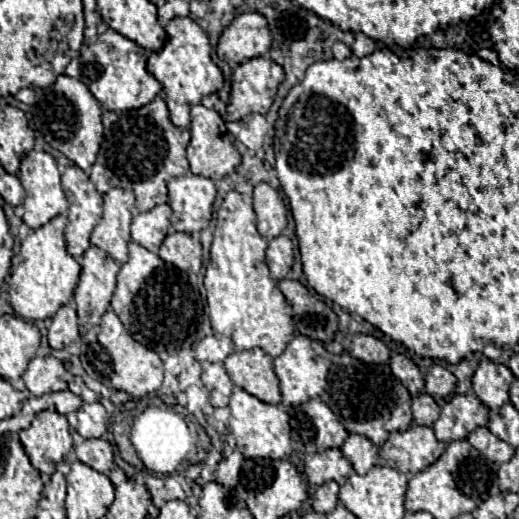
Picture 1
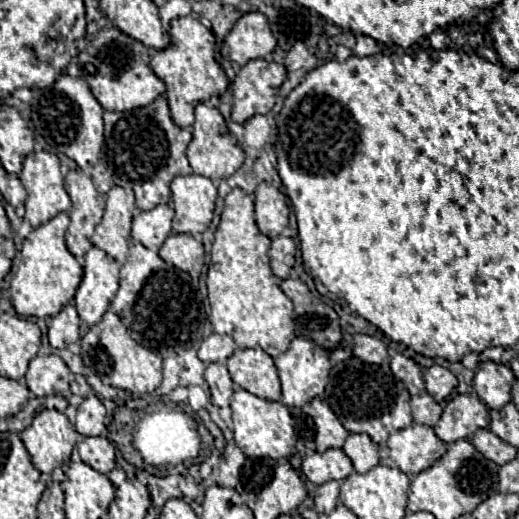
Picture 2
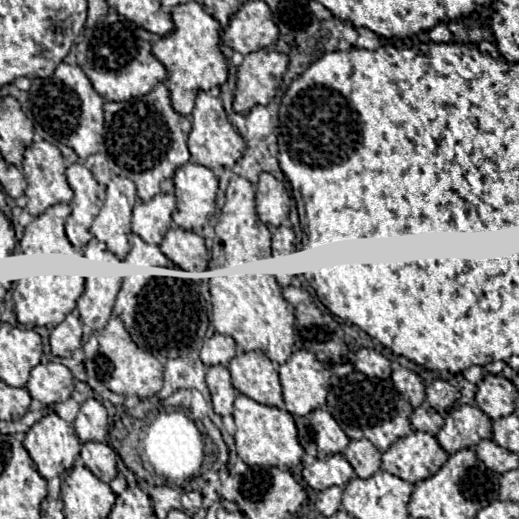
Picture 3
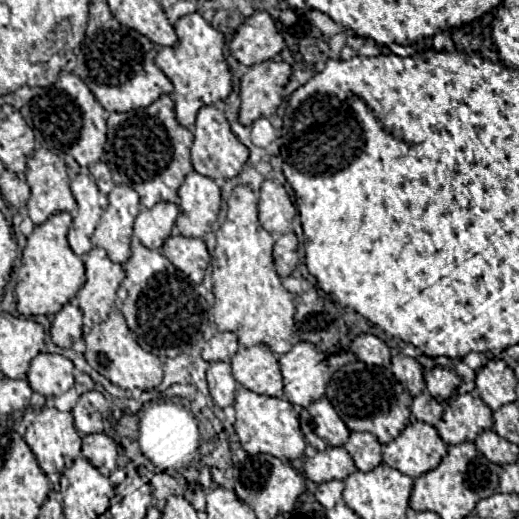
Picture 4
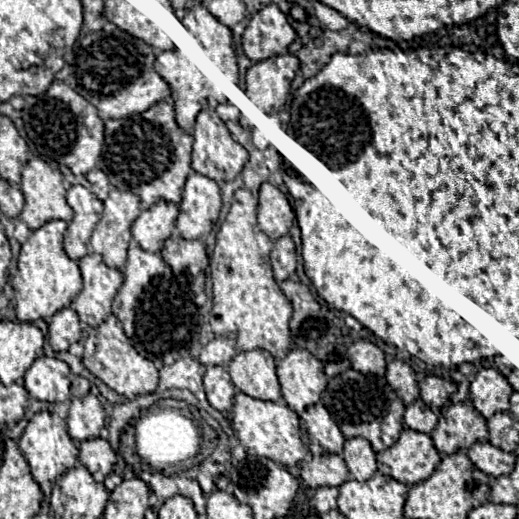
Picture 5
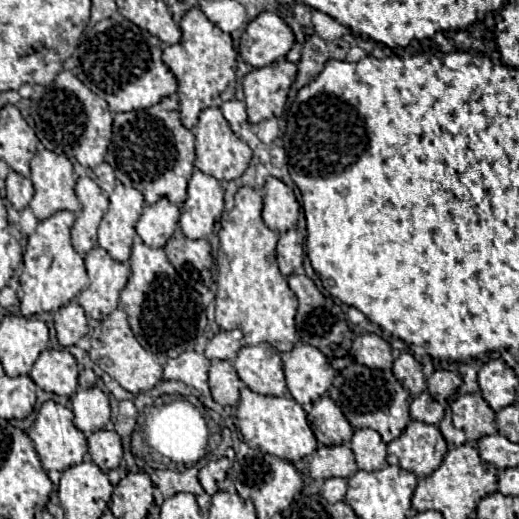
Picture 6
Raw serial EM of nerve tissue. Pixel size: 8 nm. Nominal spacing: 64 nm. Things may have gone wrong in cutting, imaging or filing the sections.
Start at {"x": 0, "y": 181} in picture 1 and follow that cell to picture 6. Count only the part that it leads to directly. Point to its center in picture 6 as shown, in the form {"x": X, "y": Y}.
{"x": 19, "y": 190}

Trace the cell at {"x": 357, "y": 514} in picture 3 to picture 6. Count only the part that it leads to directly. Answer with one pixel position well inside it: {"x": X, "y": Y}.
{"x": 384, "y": 499}

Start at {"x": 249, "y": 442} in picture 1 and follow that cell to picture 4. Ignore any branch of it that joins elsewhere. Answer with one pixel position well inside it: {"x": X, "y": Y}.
{"x": 265, "y": 425}

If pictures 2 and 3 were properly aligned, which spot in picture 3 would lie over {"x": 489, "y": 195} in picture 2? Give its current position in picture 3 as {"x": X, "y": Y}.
{"x": 488, "y": 186}

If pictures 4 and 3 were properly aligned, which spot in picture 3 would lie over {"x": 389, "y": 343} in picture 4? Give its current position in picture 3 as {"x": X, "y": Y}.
{"x": 390, "y": 357}

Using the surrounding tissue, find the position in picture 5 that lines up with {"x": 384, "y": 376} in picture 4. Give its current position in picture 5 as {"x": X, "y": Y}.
{"x": 378, "y": 383}

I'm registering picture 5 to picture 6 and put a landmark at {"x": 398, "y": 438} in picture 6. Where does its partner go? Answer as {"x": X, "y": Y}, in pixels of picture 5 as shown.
{"x": 391, "y": 446}

